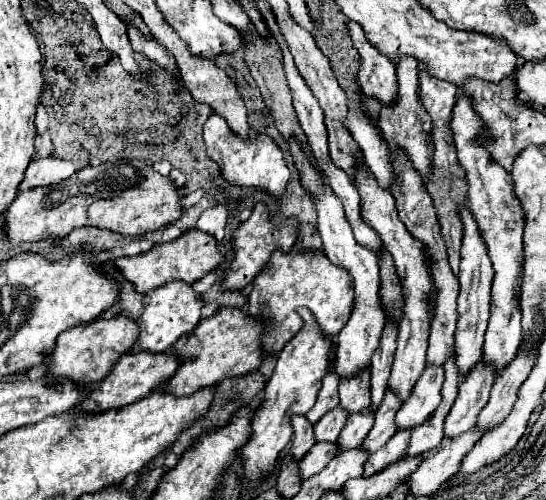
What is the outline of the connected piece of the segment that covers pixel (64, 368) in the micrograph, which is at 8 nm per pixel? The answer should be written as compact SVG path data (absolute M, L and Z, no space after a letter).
M114 316L110 320L94 320L90 324L78 326L68 330L66 334L58 336L54 354L48 362L50 378L74 378L74 382L100 382L112 370L116 360L130 352L134 340L138 338L138 326L132 318Z

